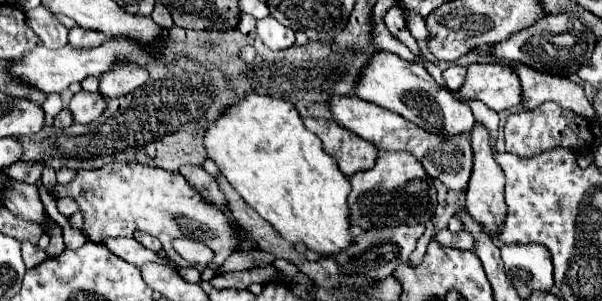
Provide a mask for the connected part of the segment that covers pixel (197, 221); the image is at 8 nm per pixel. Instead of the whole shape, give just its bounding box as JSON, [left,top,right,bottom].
[55,163,245,267]

